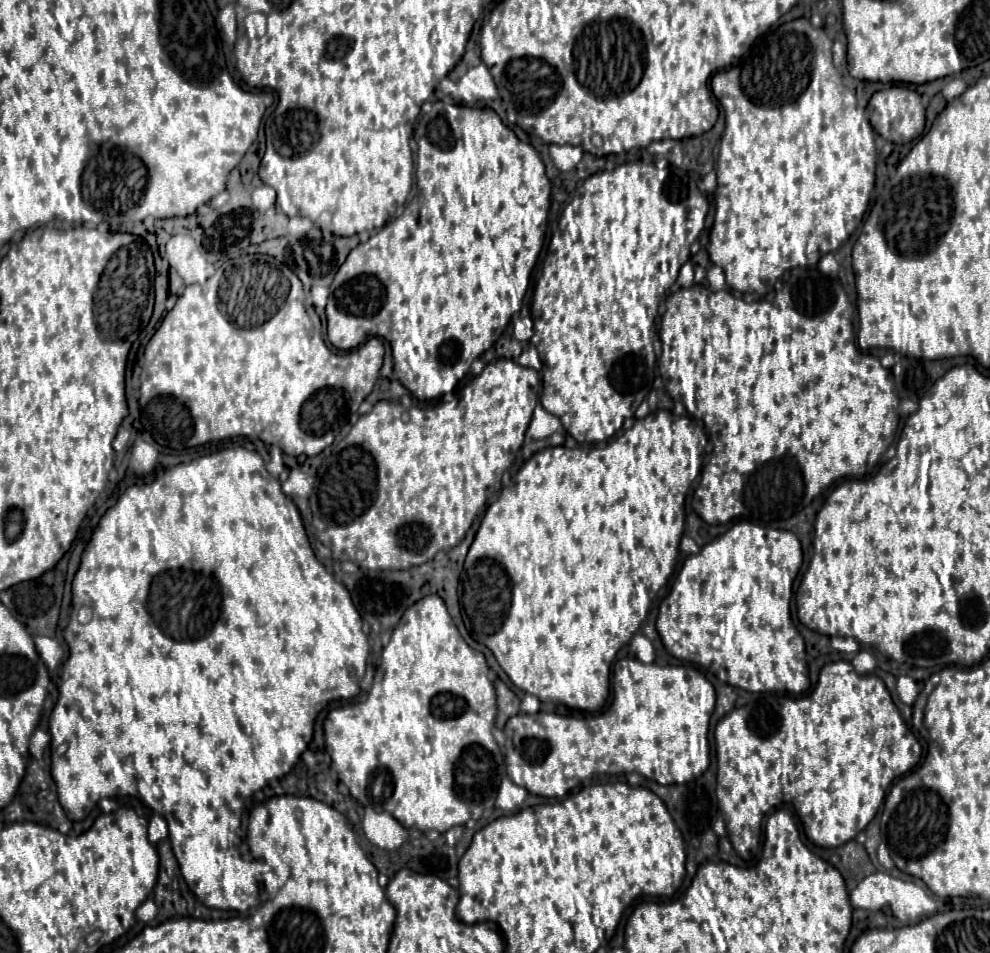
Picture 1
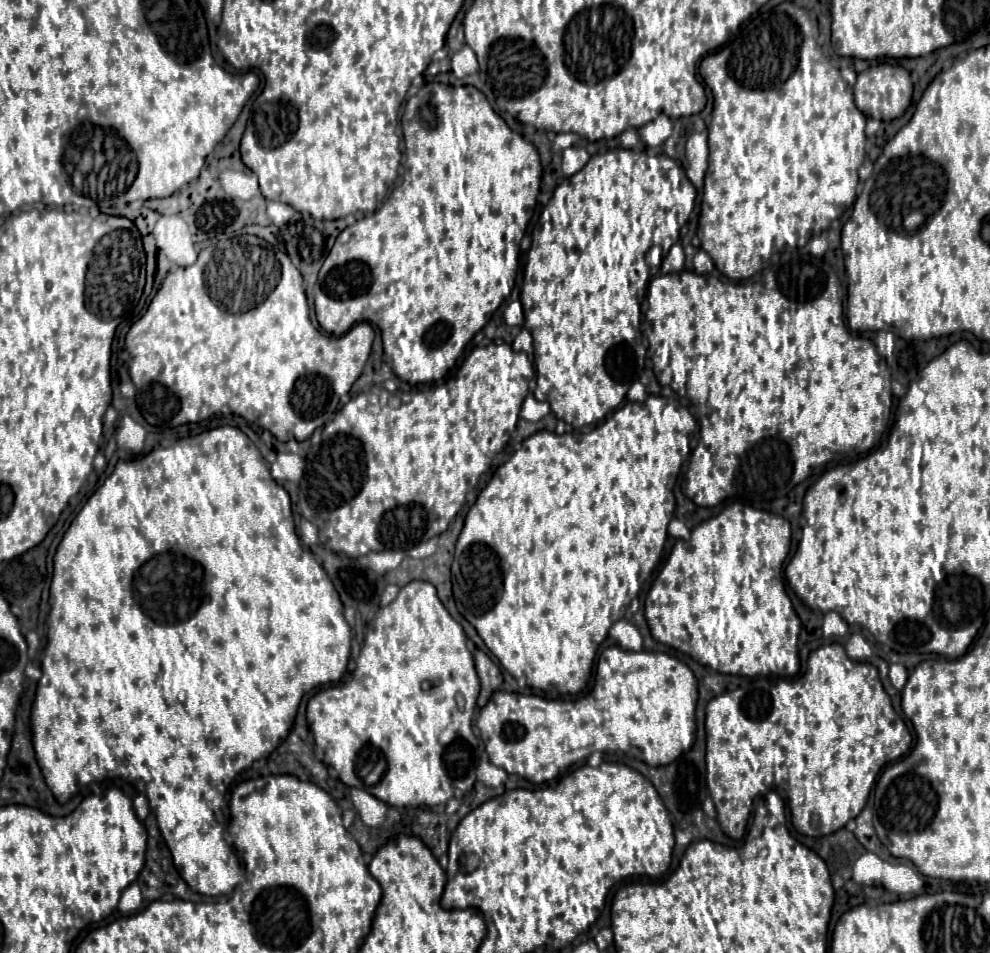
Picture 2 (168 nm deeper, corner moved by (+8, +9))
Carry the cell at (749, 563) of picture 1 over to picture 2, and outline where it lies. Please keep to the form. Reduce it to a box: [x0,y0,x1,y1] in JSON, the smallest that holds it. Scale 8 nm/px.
[646,502,800,678]

